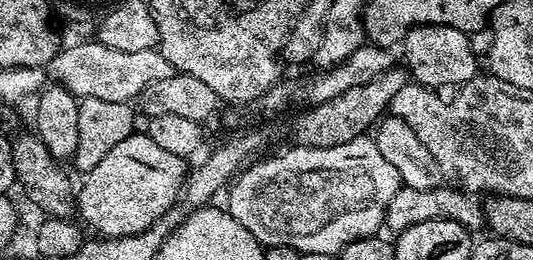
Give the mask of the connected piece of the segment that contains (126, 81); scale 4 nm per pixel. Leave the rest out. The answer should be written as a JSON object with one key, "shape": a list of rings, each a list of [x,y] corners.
{"shape":[[[96,39],[87,43],[79,43],[79,47],[64,47],[58,52],[56,59],[51,62],[53,69],[52,80],[61,85],[67,91],[71,91],[78,99],[94,97],[95,99],[107,99],[107,103],[126,103],[140,98],[142,91],[151,87],[155,79],[167,79],[175,71],[164,55],[157,49],[147,51],[115,51],[111,47],[103,47]]]}

